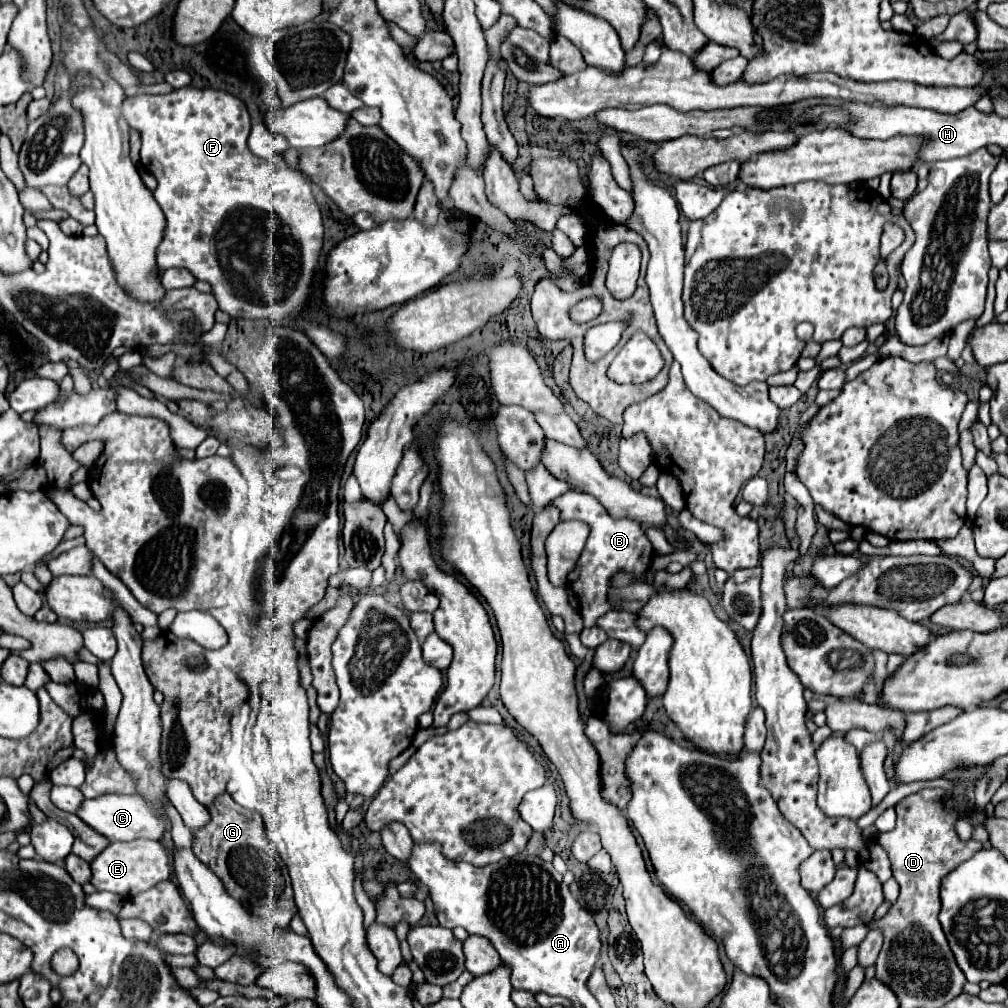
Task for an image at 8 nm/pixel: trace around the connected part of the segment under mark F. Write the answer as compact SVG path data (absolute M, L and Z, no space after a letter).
M186 86L186 88L174 90L170 94L128 94L122 102L122 118L126 120L126 124L130 128L136 128L140 132L140 140L142 140L140 163L158 180L158 186L152 194L154 194L156 202L160 204L160 208L164 210L164 216L168 220L164 240L158 248L160 272L164 272L168 268L186 268L198 280L210 282L220 310L224 310L232 318L276 318L276 320L282 320L282 318L290 318L290 316L302 312L306 308L310 280L312 280L312 274L314 274L314 268L318 262L318 254L322 248L320 208L314 200L310 182L306 180L306 176L300 170L290 168L282 156L274 156L274 158L264 160L264 158L254 156L248 150L246 138L248 138L248 130L250 130L250 114L248 114L244 102L238 100L236 96L224 92L224 90L212 90L212 88L200 90L194 86Z

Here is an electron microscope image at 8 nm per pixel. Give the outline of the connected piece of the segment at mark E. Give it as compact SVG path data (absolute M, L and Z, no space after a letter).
M132 840L112 842L92 864L92 884L98 890L110 890L124 898L132 898L142 890L156 886L170 876L170 858L160 842L154 840Z

